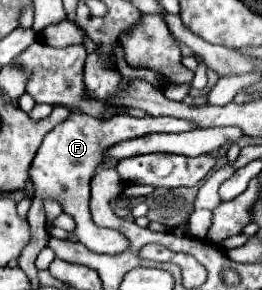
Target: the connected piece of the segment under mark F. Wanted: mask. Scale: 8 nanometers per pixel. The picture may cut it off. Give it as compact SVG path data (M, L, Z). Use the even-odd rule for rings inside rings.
M73 112L65 122L57 124L43 140L41 148L37 150L35 164L31 166L31 182L35 186L37 198L55 198L63 204L63 210L75 218L77 222L77 238L81 244L85 244L89 250L99 254L119 254L127 250L129 242L123 234L117 230L107 230L95 226L89 214L89 182L93 178L93 170L101 164L101 154L107 150L107 146L131 140L135 136L145 136L151 132L187 132L195 130L195 122L187 122L183 118L135 118L135 116L113 116L109 120L99 120L93 116L87 116L83 112Z

